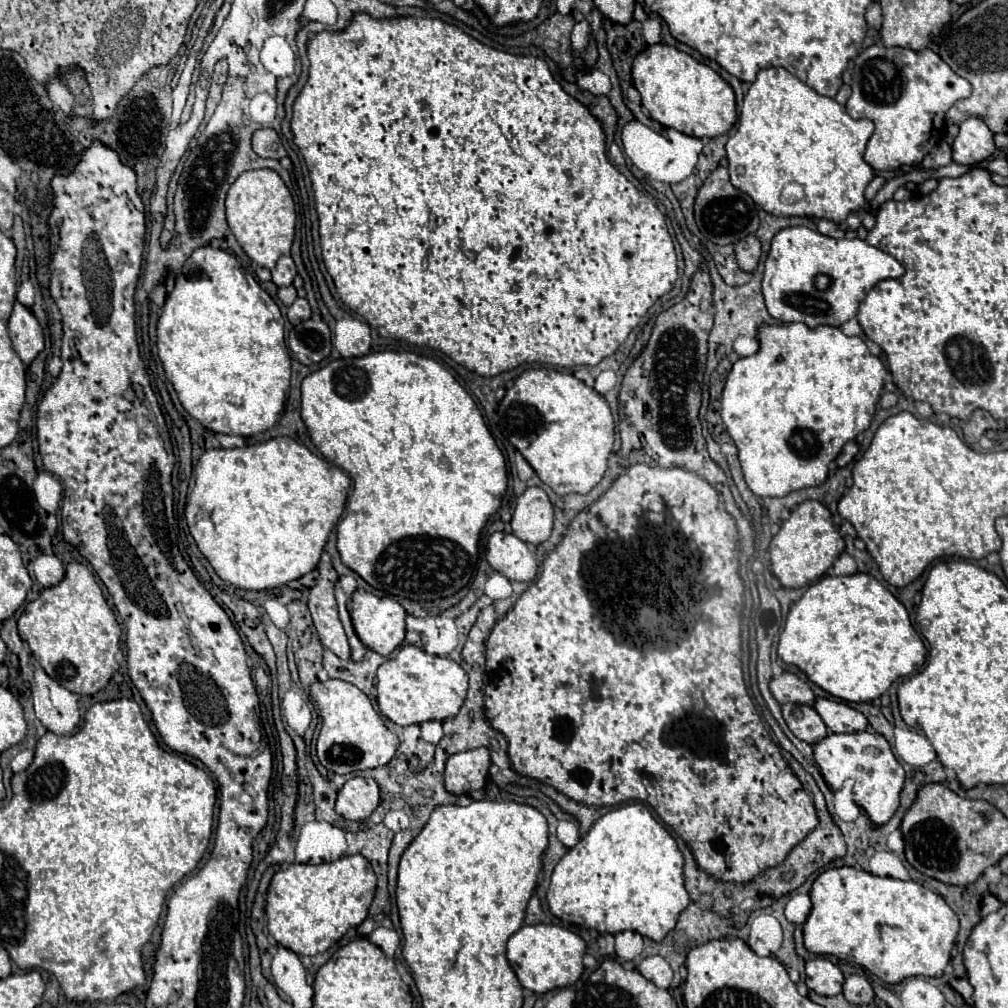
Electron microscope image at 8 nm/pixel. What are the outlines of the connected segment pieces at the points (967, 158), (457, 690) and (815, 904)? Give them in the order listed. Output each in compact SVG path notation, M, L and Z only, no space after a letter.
M968 118L960 124L960 134L952 144L952 158L958 164L976 164L996 150L994 134L982 118Z
M402 646L396 658L380 664L376 672L376 702L380 712L398 726L454 718L466 698L468 676L460 664L446 656L432 656L424 648Z
M842 866L822 872L810 890L812 912L804 924L804 944L814 954L832 954L864 966L888 984L910 976L942 976L958 934L958 916L944 898L914 880L880 878Z

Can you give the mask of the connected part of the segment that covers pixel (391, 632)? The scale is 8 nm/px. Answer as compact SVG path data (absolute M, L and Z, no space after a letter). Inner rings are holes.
M354 592L352 594L352 624L354 630L358 634L358 638L374 652L382 654L382 656L390 656L402 642L404 642L404 618L406 618L406 610L392 598L378 598L374 594L368 592Z

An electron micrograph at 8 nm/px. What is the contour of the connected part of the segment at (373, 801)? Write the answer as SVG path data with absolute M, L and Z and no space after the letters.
M352 776L338 792L336 812L346 820L366 820L380 804L378 784L372 778Z

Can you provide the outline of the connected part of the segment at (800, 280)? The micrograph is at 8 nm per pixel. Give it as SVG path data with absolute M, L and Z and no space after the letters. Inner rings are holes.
M792 226L780 230L772 240L762 292L770 316L780 322L802 322L810 328L822 324L842 326L856 316L860 302L880 280L900 278L902 274L904 266L896 258L860 238L836 240L806 226ZM820 274L828 278L826 290L816 286L816 276Z

